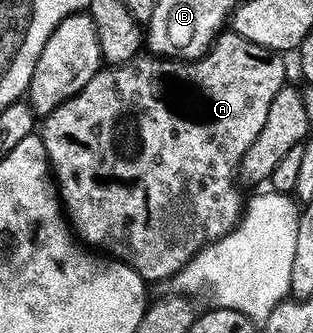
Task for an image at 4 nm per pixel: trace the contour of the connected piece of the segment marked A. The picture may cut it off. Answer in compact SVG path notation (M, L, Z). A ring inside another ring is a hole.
M227 31L220 36L219 40L212 45L208 53L199 61L169 61L166 59L156 59L151 55L140 55L134 61L125 63L124 65L113 65L100 69L99 74L93 79L93 83L89 83L89 87L85 87L85 91L81 91L81 95L77 95L73 99L69 99L69 103L61 103L61 107L57 107L57 111L53 111L41 125L41 136L45 143L45 151L47 157L51 160L53 176L57 182L57 188L61 194L61 200L65 206L66 216L69 218L69 224L77 234L78 240L84 246L91 247L94 241L103 241L99 245L98 252L106 255L108 258L122 261L124 265L128 265L133 271L137 271L137 275L141 275L144 281L154 283L154 281L167 281L172 279L182 271L186 265L196 257L200 251L207 245L220 241L225 235L229 235L234 231L235 226L239 224L240 217L243 216L245 208L245 197L239 194L241 190L240 182L237 180L239 164L245 159L245 155L253 147L253 143L257 143L257 135L261 135L261 127L265 127L265 119L269 117L269 107L273 107L273 99L277 99L277 95L288 84L287 81L287 65L282 56L278 53L271 53L265 47L257 47L257 43L249 43L249 39L241 39L234 31Z

